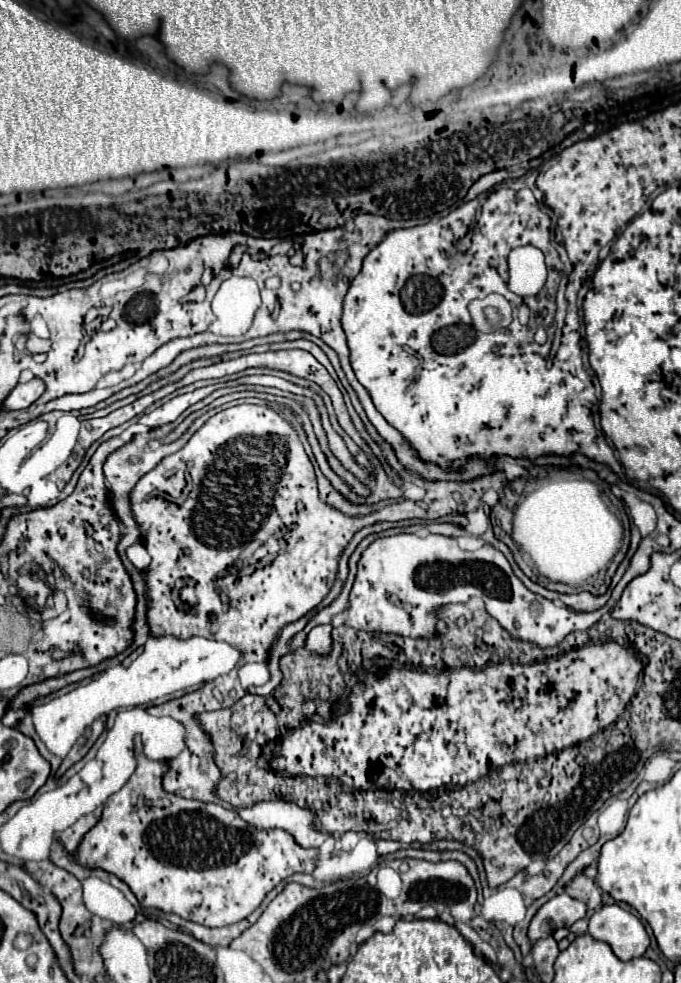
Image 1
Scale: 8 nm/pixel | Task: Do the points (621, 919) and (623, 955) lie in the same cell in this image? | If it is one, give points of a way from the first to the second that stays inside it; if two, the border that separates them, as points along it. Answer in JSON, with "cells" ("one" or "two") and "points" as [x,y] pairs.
{"cells":"one","points":[[617,939]]}

